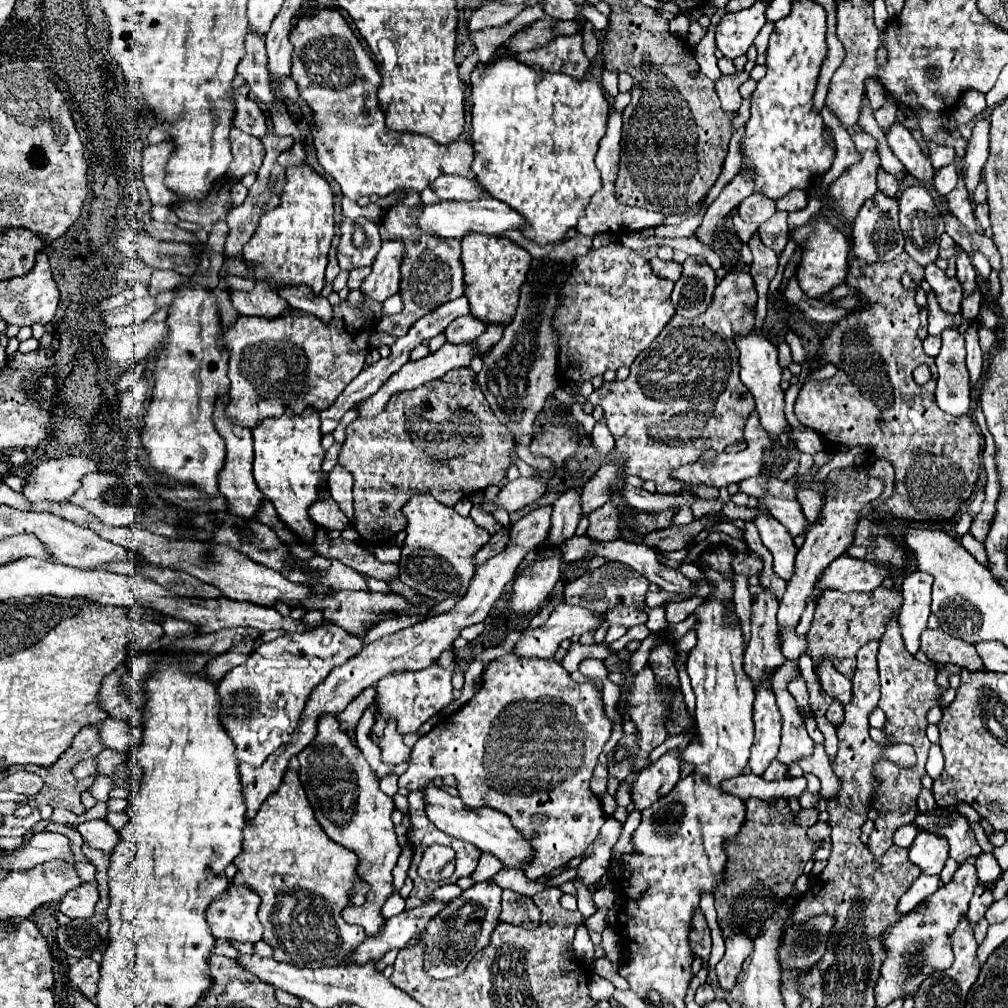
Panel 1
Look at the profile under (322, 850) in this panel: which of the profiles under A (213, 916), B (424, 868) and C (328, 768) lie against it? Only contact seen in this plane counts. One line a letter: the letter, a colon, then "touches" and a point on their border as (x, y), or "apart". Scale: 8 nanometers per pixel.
A: touches (259, 904)
B: apart
C: touches (344, 848)

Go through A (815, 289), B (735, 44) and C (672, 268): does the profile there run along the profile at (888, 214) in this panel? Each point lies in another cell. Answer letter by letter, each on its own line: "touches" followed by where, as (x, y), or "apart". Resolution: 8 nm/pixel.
A: touches (849, 248)
B: apart
C: apart

